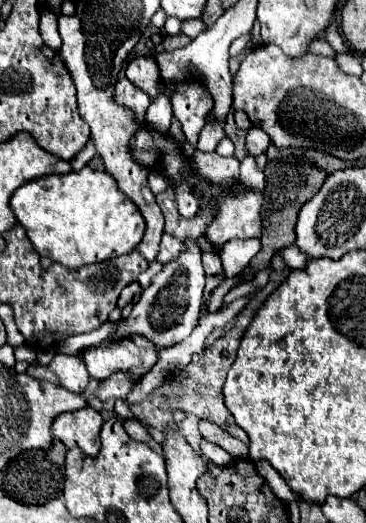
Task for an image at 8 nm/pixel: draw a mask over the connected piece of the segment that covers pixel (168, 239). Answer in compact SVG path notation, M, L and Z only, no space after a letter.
M165 233L165 235L163 235L163 241L161 241L161 251L159 251L159 255L157 255L157 261L165 265L167 261L173 261L179 253L183 253L183 243Z

